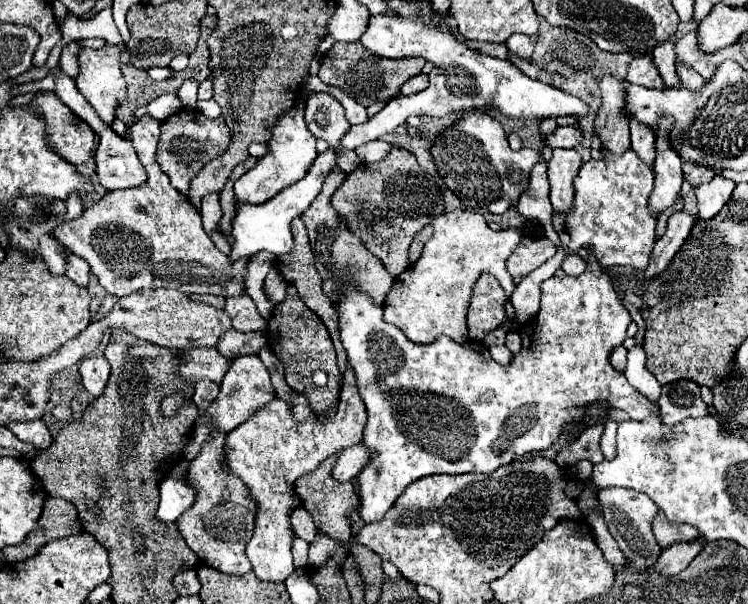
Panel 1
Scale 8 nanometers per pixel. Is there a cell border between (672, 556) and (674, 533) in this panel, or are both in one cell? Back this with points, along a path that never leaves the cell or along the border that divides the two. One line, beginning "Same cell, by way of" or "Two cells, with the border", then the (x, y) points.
Two cells, with the border (662, 550), (666, 549), (667, 547), (672, 547), (675, 543), (692, 543), (696, 542), (696, 540), (700, 538)

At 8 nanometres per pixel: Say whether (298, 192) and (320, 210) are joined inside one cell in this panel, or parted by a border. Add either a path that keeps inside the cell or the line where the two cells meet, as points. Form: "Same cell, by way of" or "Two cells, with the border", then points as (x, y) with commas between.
Two cells, with the border (300, 218), (307, 211), (309, 205), (312, 205), (313, 201), (321, 194), (323, 183), (329, 176), (329, 173), (338, 168)

